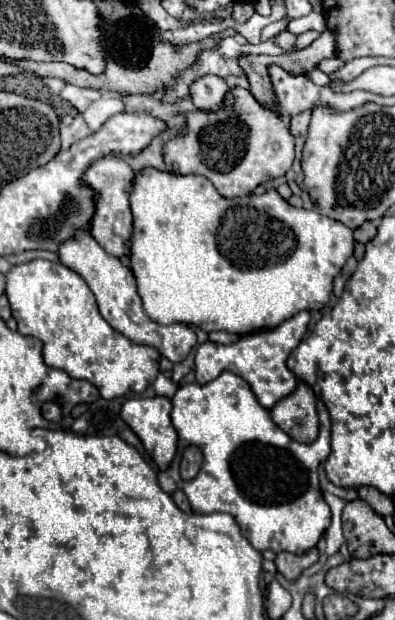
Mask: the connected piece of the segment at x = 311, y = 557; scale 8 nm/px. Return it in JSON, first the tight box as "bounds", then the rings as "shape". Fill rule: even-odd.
{"bounds":[276,549,318,581],"shape":[[[312,549],[304,555],[294,555],[294,553],[280,553],[276,557],[276,569],[288,579],[288,581],[296,581],[300,577],[300,573],[304,569],[308,569],[310,565],[314,565],[318,561],[318,551]]]}

